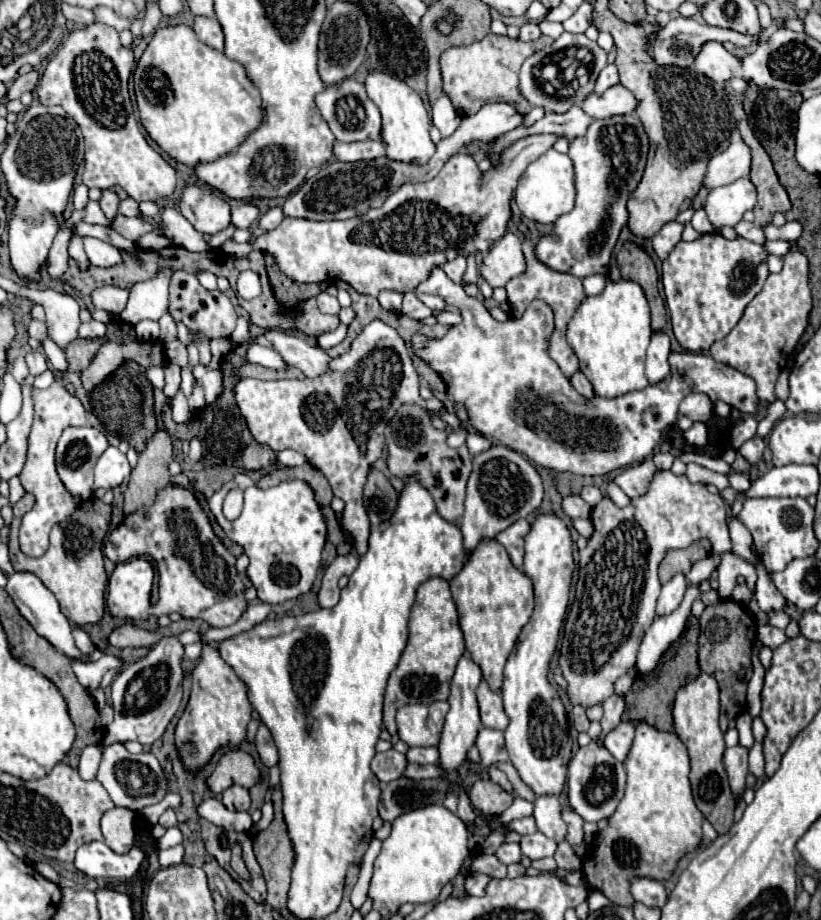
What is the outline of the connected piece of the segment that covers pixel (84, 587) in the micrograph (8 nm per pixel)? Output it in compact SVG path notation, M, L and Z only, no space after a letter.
M24 494L14 506L14 518L10 526L10 562L16 572L32 572L42 584L56 596L60 610L76 626L96 624L104 616L104 592L108 586L108 576L104 572L104 536L110 528L112 506L98 498L90 498L78 506L78 510L56 524L50 532L50 550L42 558L28 558L18 550L18 526L22 516L34 506L34 496Z

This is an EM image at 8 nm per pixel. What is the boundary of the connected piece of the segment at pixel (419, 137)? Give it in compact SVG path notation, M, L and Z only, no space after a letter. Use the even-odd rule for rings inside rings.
M370 70L364 80L368 98L378 106L382 114L382 142L386 146L386 156L400 162L428 162L428 158L434 154L434 142L430 140L430 116L424 108L422 98L408 88L402 80L396 80L394 76L388 76L386 72Z

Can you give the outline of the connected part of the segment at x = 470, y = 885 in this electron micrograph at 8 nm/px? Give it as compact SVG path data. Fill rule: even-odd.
M474 872L474 874L468 874L468 880L466 880L464 888L470 896L484 896L484 888L486 888L488 882L490 882L490 878L486 874Z

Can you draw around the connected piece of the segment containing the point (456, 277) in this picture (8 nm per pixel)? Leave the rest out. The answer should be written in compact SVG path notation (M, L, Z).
M458 256L456 260L446 262L446 264L442 266L442 270L446 272L446 276L448 276L454 284L460 284L460 282L462 282L462 276L464 276L464 272L466 272L466 258L464 258L464 256Z

